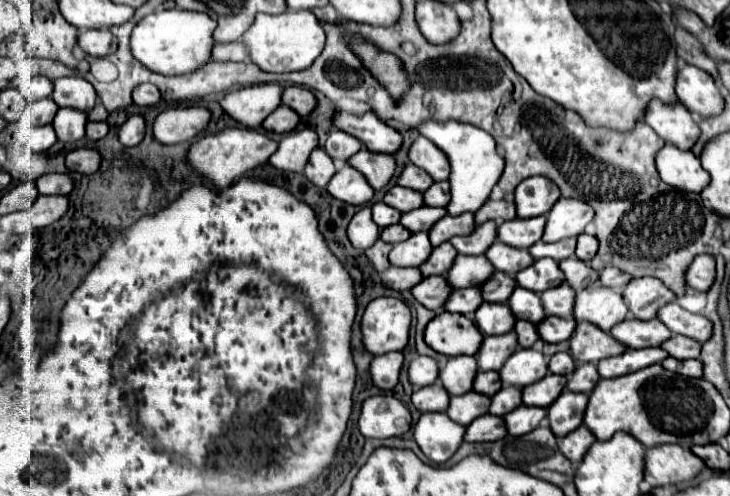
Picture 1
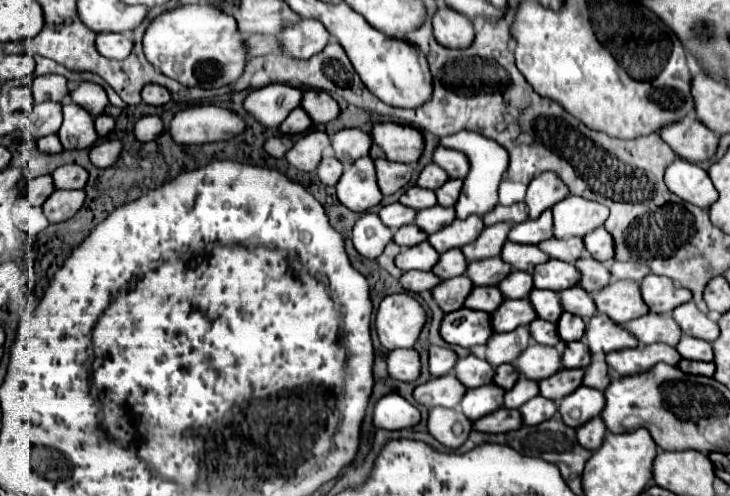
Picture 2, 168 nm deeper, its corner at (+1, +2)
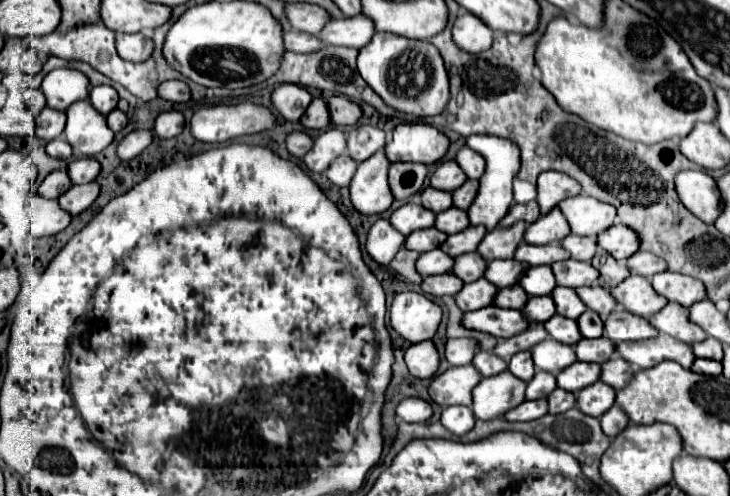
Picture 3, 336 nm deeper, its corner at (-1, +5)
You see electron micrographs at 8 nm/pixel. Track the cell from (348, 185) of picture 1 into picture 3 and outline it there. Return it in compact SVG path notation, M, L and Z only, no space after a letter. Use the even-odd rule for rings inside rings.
M378 151L370 159L358 163L350 181L350 201L354 209L364 215L378 215L392 205L394 197L386 181L388 165L390 161L384 157L384 151Z

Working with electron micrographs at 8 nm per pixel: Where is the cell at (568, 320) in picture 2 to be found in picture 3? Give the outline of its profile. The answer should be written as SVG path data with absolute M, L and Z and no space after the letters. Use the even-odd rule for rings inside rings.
M590 309L584 311L584 313L576 319L576 323L578 323L578 327L580 327L582 337L586 337L586 339L602 337L602 327L604 327L604 323L602 323L602 319L596 317L596 313L592 313Z

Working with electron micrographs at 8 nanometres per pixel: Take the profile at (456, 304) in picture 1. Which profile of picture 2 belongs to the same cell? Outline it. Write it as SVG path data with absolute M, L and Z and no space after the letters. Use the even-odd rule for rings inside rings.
M476 286L470 296L466 298L466 308L472 308L472 310L484 310L484 312L494 312L494 308L498 308L498 304L502 304L504 296L500 292L500 288L494 288L494 286L486 286L486 288L480 288Z

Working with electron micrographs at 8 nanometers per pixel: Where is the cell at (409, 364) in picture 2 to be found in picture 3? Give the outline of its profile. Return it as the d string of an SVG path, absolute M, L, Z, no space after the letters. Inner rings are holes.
M432 341L410 345L404 353L404 361L410 375L418 379L430 379L438 371L438 351Z

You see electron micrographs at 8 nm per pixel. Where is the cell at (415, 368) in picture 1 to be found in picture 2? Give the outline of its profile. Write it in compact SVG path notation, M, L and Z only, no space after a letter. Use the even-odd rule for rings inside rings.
M430 346L430 374L444 376L454 368L454 360L458 360L456 352L450 348Z

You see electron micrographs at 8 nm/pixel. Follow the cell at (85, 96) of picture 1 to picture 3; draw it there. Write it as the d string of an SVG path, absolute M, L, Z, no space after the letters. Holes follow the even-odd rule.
M98 85L98 87L92 87L90 89L90 95L88 95L92 107L102 113L102 115L108 115L116 103L118 103L118 93L116 89L112 89L110 85Z

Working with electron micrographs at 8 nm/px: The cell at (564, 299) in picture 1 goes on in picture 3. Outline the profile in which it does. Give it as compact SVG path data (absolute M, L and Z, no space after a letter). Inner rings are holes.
M598 285L596 287L578 287L576 295L582 299L582 303L588 309L596 311L602 319L608 317L608 313L616 307L616 301L612 299L612 295L606 289L598 287Z

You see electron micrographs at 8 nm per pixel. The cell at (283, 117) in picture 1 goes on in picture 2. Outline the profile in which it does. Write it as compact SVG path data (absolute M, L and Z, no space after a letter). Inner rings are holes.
M296 108L290 112L290 116L280 124L280 132L282 134L304 134L314 126L314 122L310 120L310 116L306 116L304 108Z

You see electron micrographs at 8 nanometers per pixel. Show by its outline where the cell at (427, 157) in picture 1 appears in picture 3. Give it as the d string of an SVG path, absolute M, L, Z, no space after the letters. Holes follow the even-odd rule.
M462 147L456 153L456 163L466 173L468 179L480 179L480 173L484 173L484 157L480 157L476 151Z

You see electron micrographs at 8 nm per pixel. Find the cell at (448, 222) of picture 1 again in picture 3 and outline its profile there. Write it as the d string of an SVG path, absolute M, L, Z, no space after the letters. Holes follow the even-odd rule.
M470 225L454 235L448 235L448 239L440 245L440 249L444 253L448 253L450 257L458 257L462 253L470 253L476 249L476 245L482 241L486 233L484 225Z

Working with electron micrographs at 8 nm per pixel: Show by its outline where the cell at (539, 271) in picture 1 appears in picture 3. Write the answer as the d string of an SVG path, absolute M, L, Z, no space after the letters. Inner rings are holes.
M558 261L552 265L552 273L556 277L556 283L562 287L580 287L580 285L596 285L598 273L590 263L584 261Z

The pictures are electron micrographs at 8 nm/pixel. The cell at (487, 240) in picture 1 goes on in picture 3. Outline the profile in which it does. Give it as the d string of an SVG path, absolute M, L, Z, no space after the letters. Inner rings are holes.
M518 221L512 227L506 229L492 229L486 233L486 237L480 241L478 245L478 253L486 259L486 261L494 261L494 259L512 259L516 245L522 241L526 223Z

